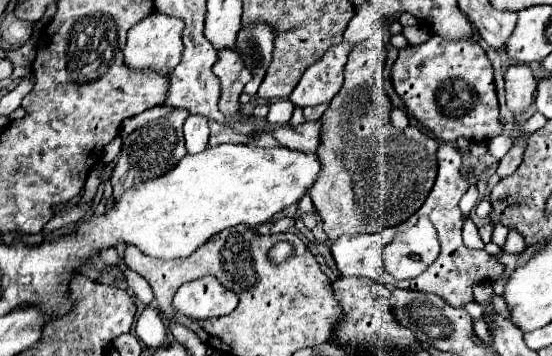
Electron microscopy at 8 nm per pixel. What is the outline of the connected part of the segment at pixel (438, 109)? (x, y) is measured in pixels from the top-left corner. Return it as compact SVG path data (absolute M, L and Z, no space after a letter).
M434 34L424 44L402 48L392 66L392 82L406 110L440 140L454 142L458 136L466 136L488 142L500 134L492 64L474 40L446 40Z

